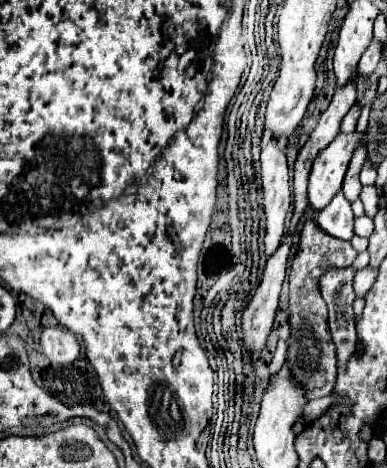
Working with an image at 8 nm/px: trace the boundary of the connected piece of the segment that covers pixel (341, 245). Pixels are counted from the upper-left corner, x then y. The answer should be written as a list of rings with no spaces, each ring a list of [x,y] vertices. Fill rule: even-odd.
[[[308,219],[300,231],[298,253],[288,271],[290,281],[290,339],[288,339],[288,367],[290,373],[306,387],[310,399],[326,397],[336,385],[336,351],[330,339],[326,303],[320,293],[320,277],[330,269],[344,269],[356,259],[356,251],[350,241],[336,239],[322,231],[314,219]]]

